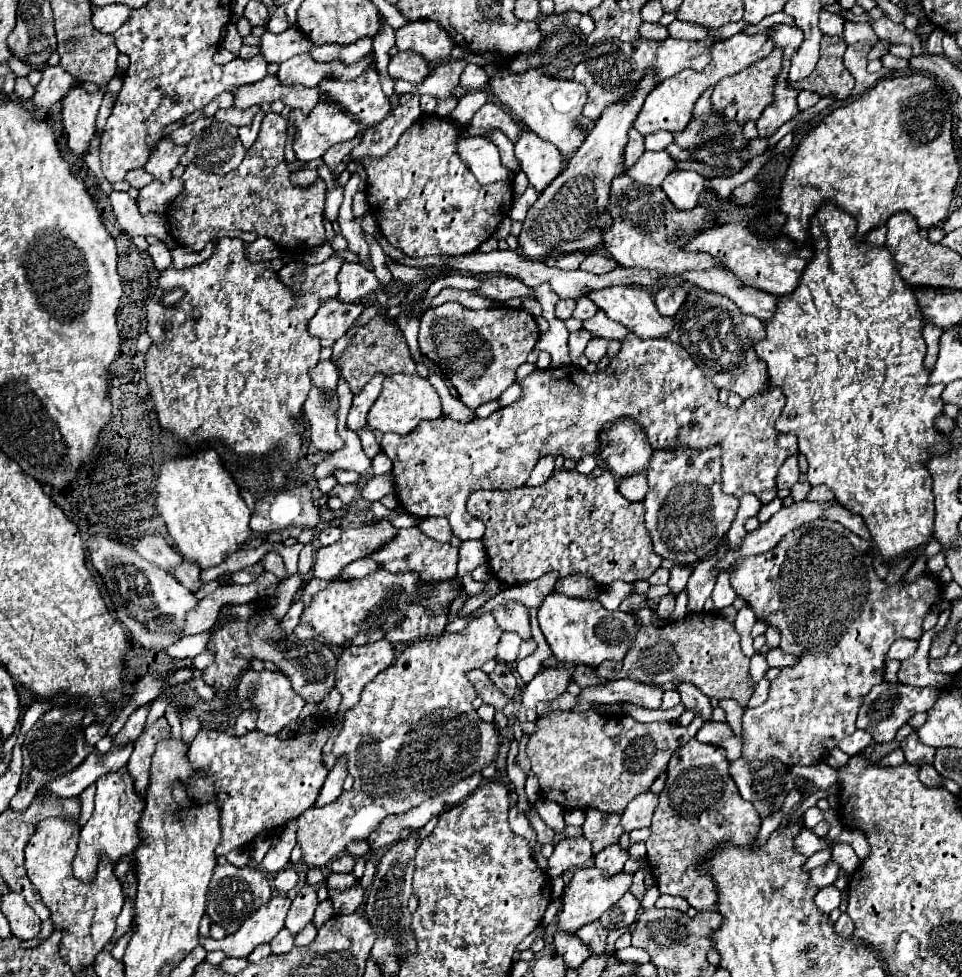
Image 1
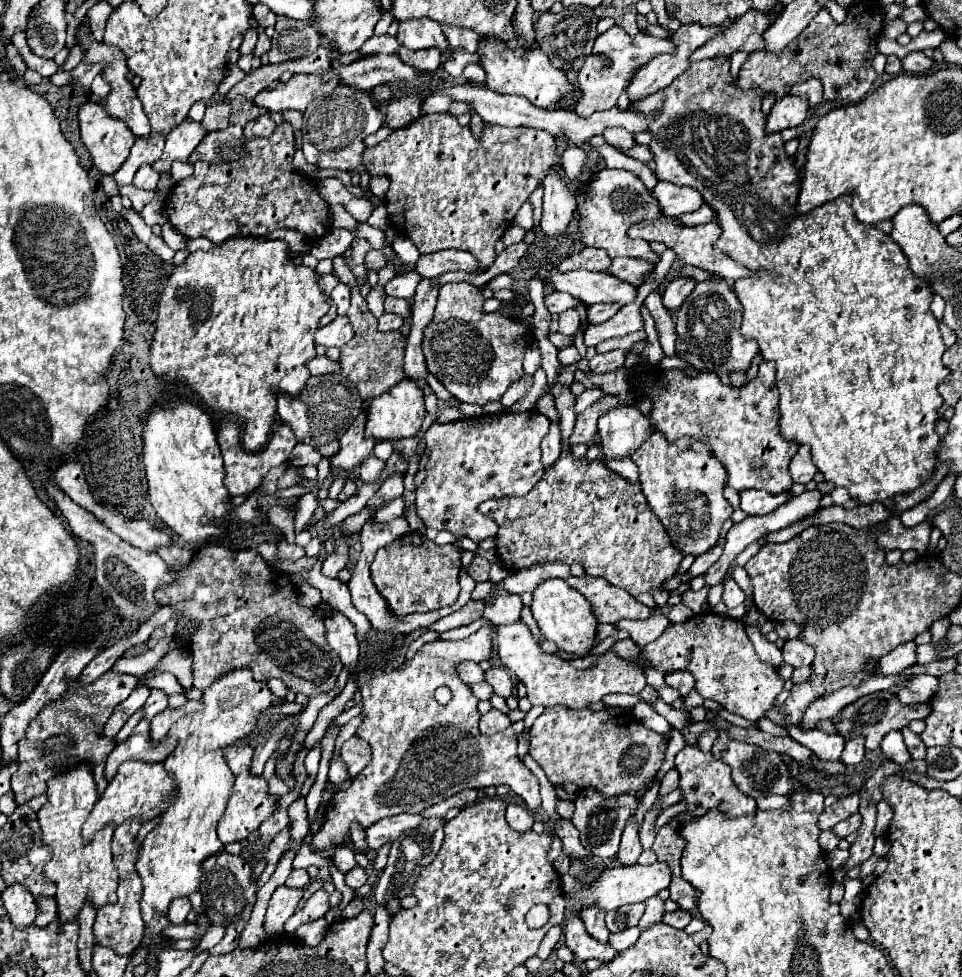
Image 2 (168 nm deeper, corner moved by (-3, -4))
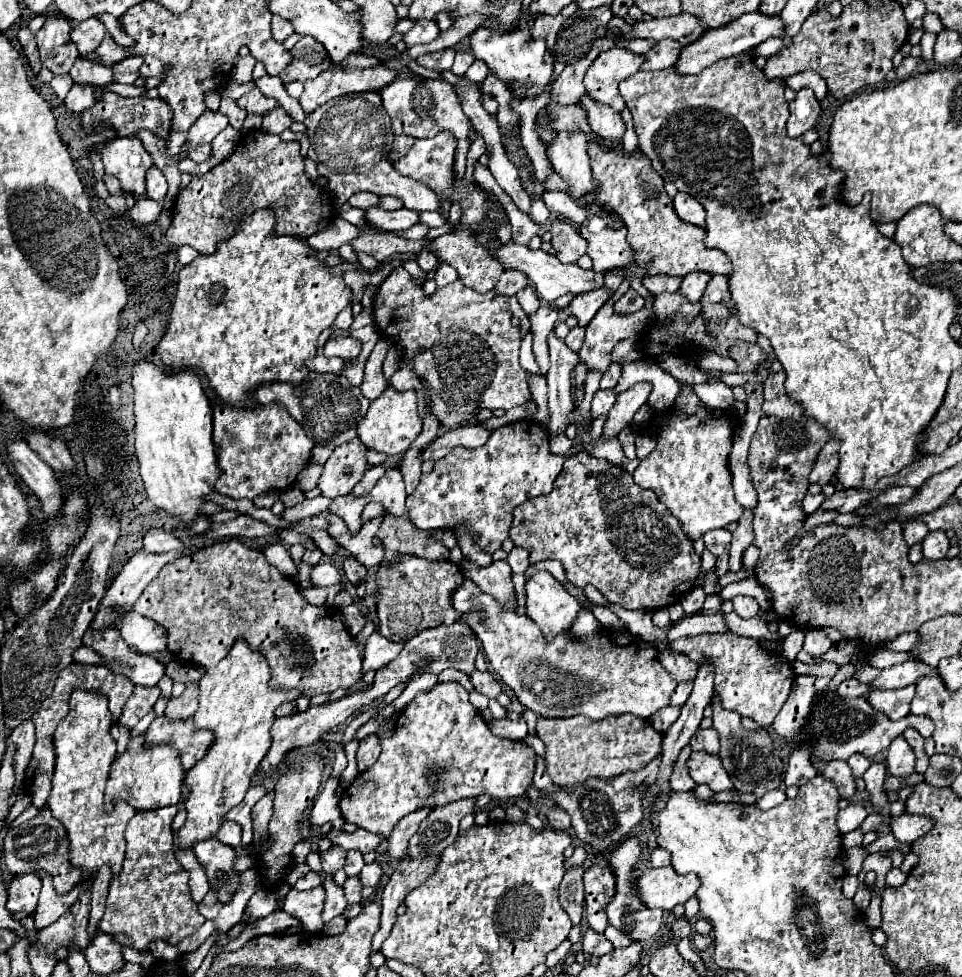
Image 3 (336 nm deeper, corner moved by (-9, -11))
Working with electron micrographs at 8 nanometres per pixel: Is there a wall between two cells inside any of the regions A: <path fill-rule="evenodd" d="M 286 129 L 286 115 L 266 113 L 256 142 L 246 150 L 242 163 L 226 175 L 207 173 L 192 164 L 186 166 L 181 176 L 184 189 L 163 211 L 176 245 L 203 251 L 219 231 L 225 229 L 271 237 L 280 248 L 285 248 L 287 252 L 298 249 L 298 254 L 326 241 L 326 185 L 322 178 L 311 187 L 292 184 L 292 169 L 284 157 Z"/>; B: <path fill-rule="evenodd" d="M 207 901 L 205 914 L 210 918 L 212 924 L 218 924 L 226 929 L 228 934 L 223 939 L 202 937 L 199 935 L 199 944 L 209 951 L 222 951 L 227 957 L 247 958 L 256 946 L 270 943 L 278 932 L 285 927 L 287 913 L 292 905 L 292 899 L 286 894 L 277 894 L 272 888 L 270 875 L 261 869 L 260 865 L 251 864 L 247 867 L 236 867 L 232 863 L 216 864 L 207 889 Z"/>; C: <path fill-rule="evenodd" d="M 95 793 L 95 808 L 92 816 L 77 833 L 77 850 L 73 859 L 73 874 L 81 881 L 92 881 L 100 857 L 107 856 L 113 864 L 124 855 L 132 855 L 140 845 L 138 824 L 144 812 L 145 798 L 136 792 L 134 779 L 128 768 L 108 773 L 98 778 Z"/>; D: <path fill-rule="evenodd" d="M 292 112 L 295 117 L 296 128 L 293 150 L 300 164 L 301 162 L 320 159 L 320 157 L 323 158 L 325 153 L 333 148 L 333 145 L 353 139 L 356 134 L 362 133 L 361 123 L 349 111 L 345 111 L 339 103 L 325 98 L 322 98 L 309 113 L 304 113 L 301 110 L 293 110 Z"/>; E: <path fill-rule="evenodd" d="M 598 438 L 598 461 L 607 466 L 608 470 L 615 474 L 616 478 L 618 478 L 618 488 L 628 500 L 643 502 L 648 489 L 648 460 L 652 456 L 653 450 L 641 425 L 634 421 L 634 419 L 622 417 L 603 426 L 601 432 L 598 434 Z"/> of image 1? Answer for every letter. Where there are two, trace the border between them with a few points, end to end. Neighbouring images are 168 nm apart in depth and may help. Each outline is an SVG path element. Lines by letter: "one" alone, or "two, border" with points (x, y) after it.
A: one
B: two, border (275, 892), (235, 931), (228, 935)
C: one
D: one
E: two, border (646, 474), (636, 472), (618, 479)

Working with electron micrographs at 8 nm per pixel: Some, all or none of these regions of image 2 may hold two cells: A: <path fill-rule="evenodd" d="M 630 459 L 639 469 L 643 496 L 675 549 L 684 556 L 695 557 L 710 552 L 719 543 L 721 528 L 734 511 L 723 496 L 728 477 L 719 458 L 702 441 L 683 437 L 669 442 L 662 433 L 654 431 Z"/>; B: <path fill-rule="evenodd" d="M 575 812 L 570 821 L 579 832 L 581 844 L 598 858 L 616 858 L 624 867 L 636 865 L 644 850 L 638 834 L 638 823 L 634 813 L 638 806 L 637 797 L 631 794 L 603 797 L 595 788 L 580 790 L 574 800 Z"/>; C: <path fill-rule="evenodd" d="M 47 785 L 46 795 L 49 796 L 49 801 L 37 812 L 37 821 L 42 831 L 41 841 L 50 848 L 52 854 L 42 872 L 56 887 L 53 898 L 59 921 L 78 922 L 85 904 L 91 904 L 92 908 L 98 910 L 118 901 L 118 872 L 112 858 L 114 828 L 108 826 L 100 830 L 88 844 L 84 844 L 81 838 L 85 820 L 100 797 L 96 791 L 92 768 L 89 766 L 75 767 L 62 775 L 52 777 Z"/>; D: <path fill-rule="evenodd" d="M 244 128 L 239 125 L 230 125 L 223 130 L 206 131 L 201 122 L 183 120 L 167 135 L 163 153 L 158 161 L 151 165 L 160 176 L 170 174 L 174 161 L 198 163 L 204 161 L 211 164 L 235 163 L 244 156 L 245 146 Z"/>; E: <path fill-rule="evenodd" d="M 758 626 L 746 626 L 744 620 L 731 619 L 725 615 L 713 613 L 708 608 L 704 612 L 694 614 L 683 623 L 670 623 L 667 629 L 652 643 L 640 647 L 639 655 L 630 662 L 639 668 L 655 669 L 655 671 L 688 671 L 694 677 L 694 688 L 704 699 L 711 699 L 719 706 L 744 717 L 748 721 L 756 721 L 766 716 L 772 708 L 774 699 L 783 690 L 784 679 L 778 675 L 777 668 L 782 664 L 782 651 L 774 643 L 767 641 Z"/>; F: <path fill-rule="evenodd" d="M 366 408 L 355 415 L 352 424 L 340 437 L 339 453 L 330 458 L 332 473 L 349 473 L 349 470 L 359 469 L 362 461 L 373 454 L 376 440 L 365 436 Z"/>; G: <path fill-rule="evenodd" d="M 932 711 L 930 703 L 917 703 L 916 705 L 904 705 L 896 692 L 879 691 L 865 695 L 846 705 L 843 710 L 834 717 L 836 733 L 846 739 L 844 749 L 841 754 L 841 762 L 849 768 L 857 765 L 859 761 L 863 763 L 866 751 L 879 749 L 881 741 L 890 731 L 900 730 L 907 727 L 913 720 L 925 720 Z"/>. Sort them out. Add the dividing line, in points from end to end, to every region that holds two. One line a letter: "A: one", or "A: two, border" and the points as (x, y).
A: one
B: two, border (633, 814), (626, 822), (621, 833), (615, 856)
C: one
D: two, border (208, 132), (190, 153), (188, 161)
E: two, border (746, 626), (745, 632), (757, 656), (776, 670)
F: one
G: two, border (846, 740), (849, 737), (860, 735), (867, 750)

